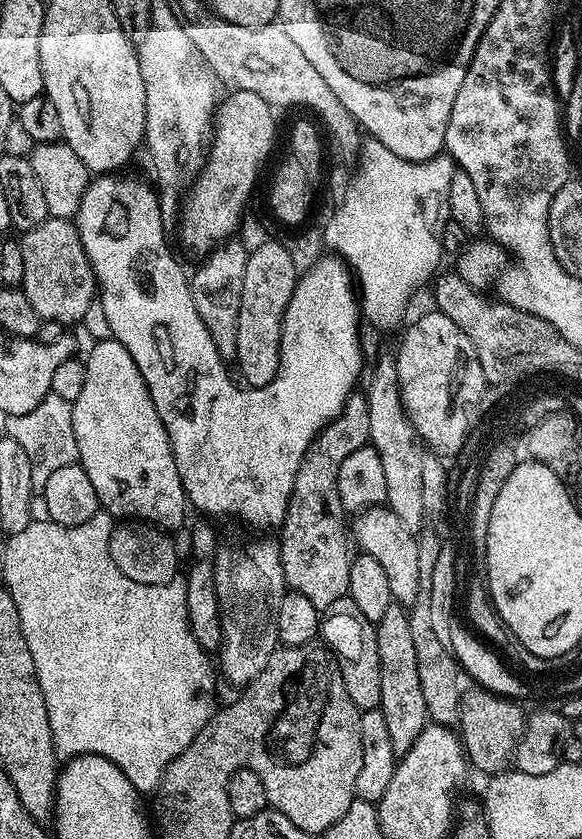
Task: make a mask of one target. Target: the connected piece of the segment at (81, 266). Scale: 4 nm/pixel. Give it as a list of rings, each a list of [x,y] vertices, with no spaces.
[[[49,216],[19,237],[22,250],[22,287],[41,320],[79,325],[98,296],[96,275],[82,250],[82,238],[72,220]]]

